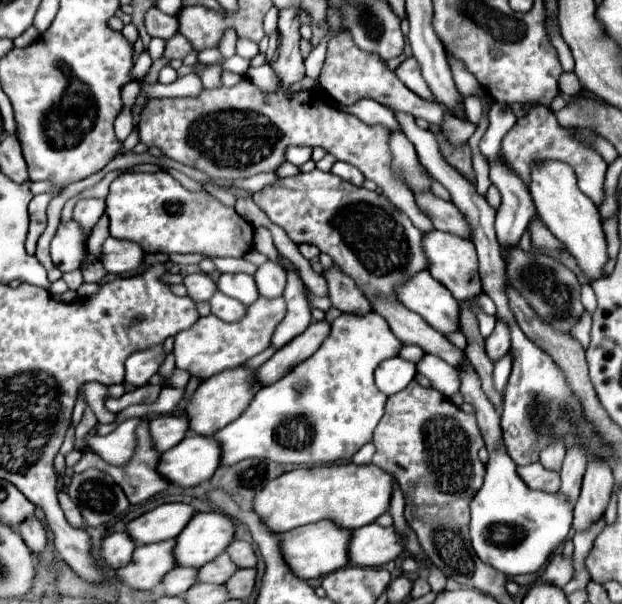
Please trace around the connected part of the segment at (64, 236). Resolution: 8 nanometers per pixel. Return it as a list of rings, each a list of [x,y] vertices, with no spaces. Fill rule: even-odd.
[[[76,220],[60,222],[50,244],[52,262],[60,272],[72,272],[82,266],[82,262],[88,256],[88,236],[90,232],[84,232],[80,224],[76,224]]]

